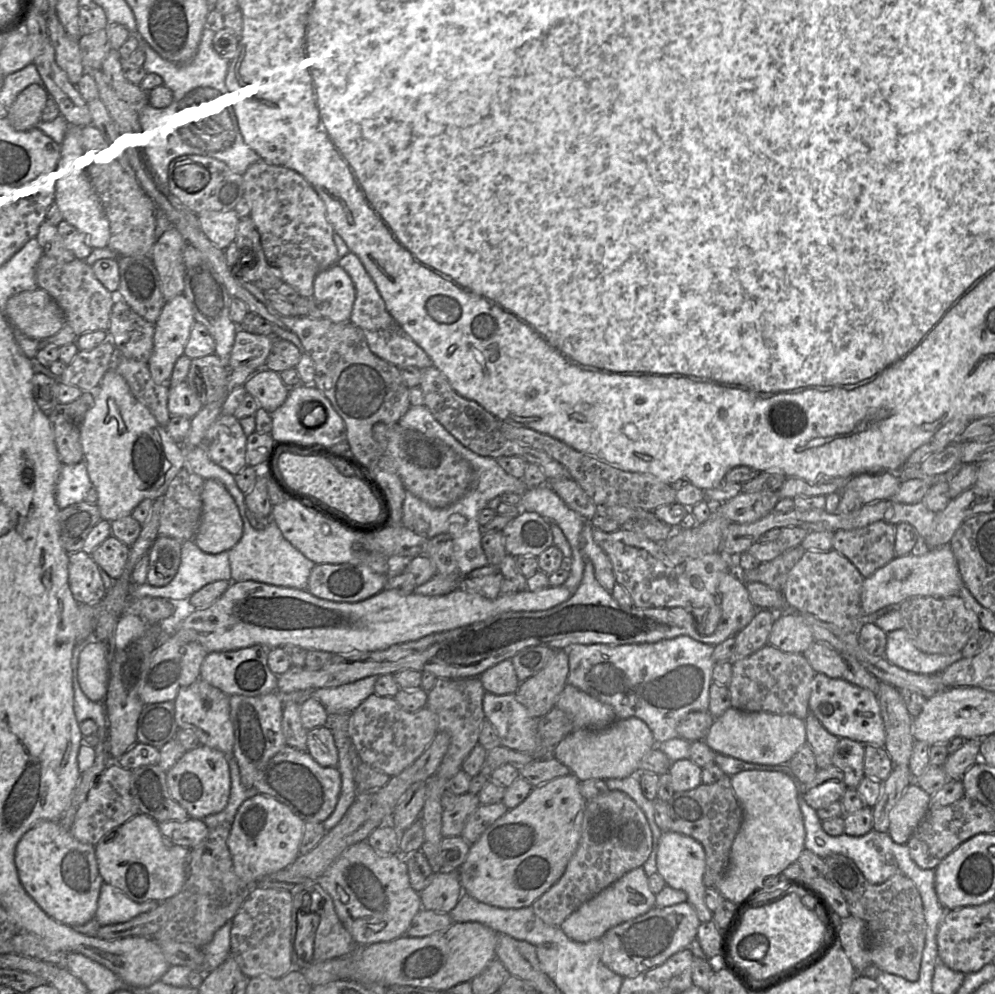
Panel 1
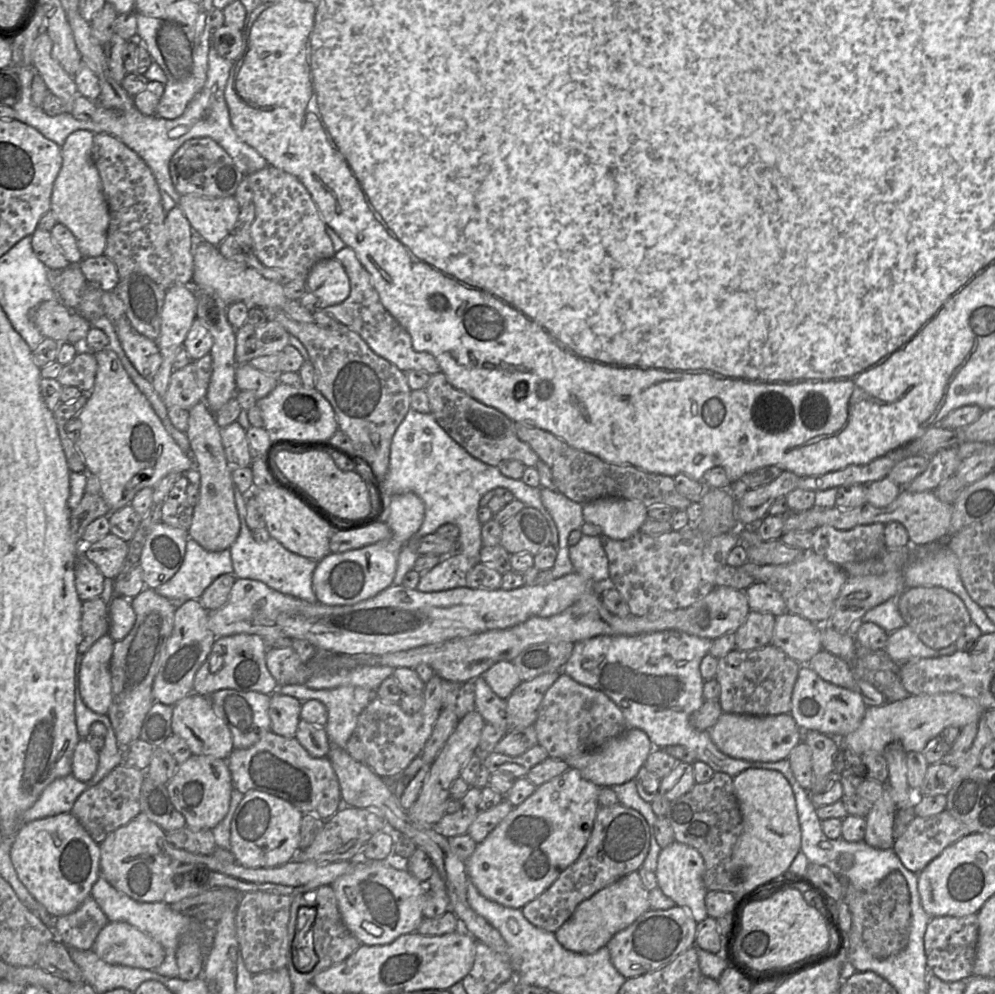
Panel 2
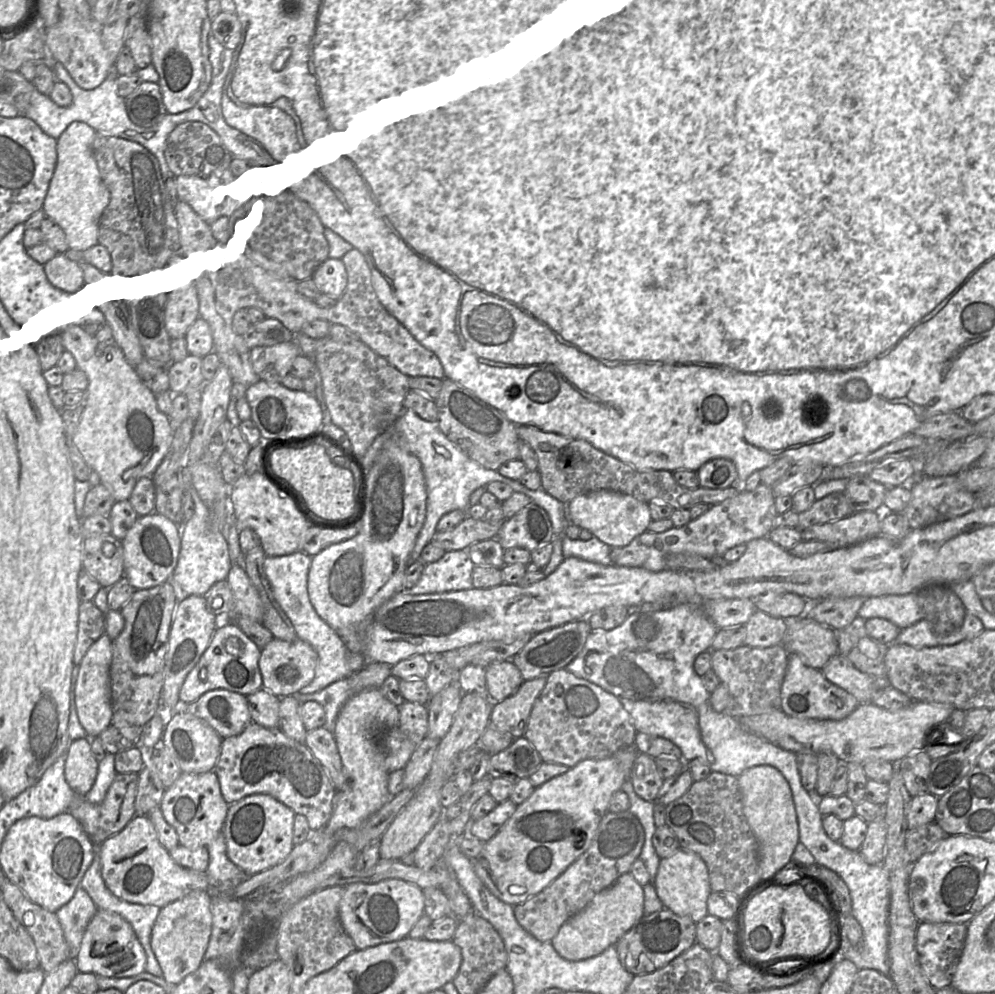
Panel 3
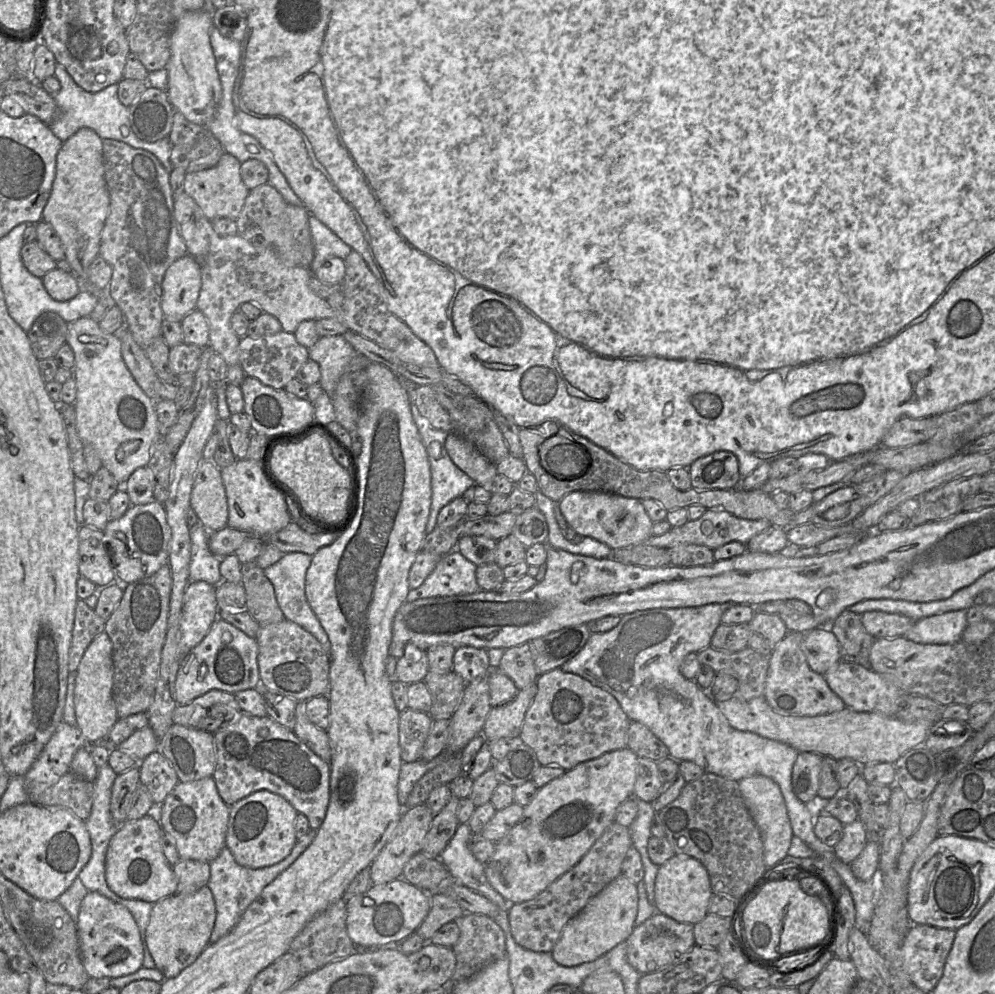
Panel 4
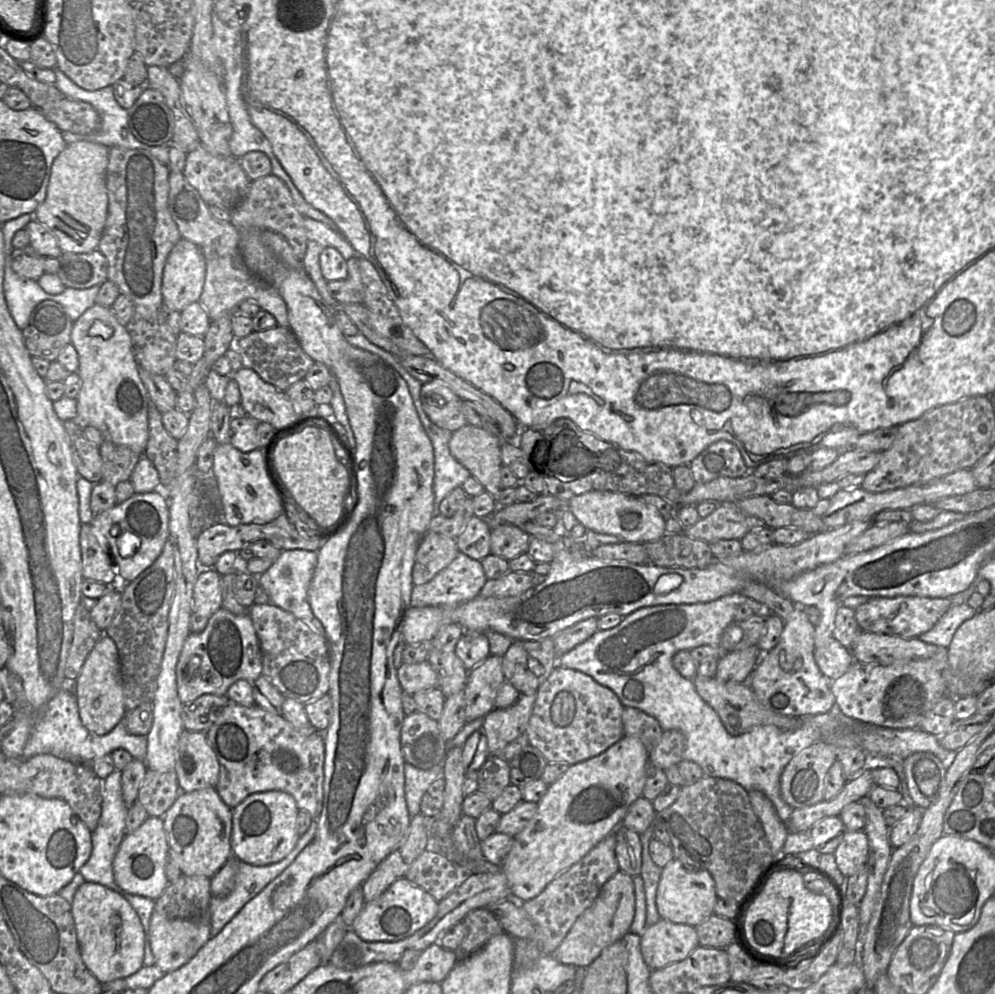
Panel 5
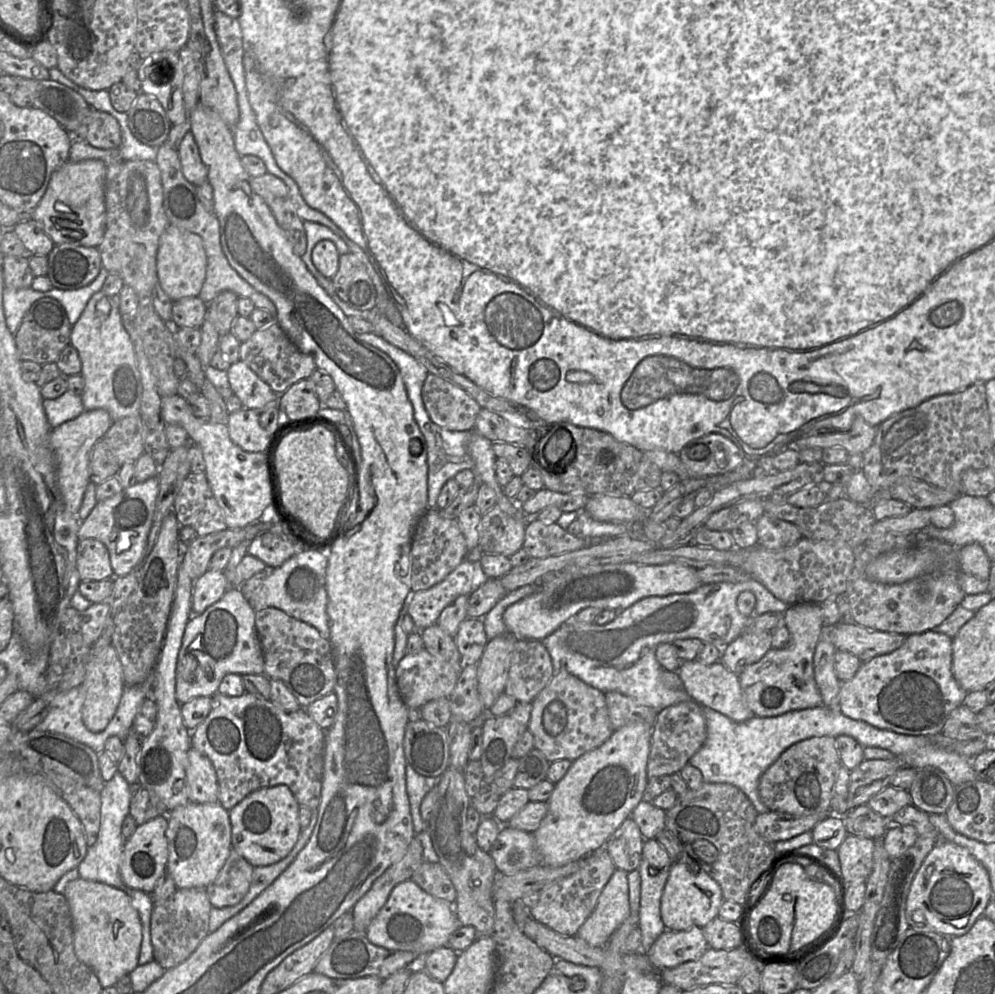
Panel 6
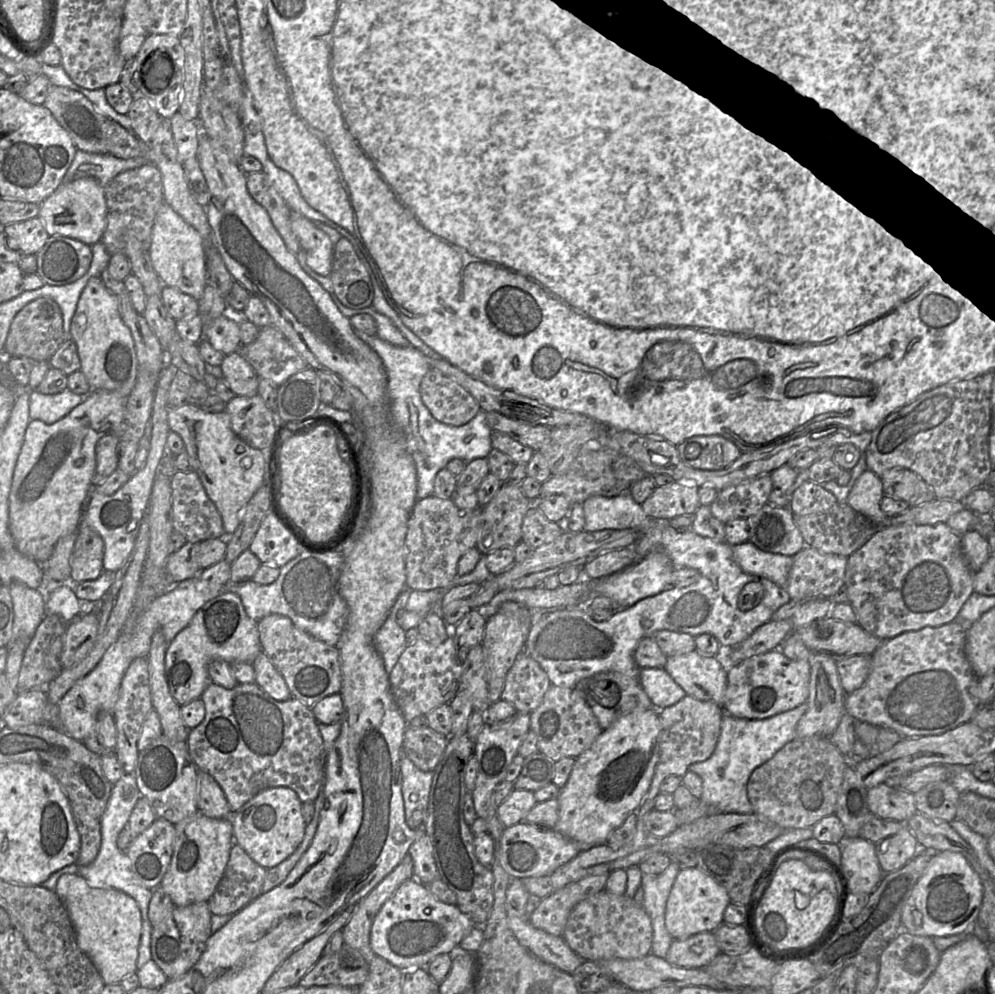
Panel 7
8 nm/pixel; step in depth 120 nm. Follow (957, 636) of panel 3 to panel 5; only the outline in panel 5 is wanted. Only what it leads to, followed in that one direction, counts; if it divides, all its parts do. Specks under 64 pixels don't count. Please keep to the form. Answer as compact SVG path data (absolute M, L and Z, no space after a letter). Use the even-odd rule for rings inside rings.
M967 603L952 605L930 630L918 638L925 643L948 647L958 627L976 612Z

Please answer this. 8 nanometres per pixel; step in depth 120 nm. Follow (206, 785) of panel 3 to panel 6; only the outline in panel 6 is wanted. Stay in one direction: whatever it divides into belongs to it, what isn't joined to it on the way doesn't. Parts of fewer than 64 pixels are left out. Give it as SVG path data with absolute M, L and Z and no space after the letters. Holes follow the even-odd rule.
M188 802L168 812L167 817L166 871L178 889L207 888L218 876L232 848L229 811L219 802L204 804Z

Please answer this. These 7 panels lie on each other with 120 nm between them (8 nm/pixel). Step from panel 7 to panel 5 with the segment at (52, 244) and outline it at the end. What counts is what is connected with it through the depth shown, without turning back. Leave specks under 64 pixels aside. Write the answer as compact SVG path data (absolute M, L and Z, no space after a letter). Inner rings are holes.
M95 249L89 253L62 252L57 275L65 287L87 289L108 279L106 257Z

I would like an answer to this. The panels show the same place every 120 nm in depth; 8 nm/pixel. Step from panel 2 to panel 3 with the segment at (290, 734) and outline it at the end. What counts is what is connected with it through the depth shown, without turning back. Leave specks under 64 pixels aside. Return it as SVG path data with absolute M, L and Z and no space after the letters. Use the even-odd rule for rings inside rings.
M261 689L247 696L252 722L266 728L279 728L280 697Z

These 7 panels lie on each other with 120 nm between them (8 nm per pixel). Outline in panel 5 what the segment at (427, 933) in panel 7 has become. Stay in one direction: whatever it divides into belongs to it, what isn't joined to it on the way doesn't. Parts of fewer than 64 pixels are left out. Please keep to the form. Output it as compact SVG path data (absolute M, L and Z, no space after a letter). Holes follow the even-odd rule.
M405 877L397 879L378 898L364 904L351 929L366 942L395 942L408 938L428 924L438 912L438 902Z

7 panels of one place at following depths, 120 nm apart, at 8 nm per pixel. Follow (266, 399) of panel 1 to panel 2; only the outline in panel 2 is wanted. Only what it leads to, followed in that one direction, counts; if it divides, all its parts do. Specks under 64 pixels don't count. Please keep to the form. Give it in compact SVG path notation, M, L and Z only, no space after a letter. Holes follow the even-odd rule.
M249 363L237 365L235 382L238 391L249 391L257 400L266 397L280 383L278 375L259 371Z

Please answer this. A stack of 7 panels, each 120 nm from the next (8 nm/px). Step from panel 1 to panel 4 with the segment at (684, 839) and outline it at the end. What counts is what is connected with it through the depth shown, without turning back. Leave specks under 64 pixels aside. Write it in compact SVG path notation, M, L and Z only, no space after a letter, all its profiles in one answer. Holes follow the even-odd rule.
M676 854L659 866L655 881L656 913L680 923L696 924L709 913L713 894L708 871L699 860L686 854Z

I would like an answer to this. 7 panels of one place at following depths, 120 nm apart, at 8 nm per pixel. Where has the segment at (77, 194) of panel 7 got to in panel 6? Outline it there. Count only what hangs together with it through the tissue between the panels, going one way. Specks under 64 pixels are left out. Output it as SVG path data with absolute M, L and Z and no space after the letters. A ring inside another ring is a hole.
M87 159L69 162L55 170L47 189L31 218L42 225L55 245L73 244L98 247L106 230L105 182L107 166L102 160Z

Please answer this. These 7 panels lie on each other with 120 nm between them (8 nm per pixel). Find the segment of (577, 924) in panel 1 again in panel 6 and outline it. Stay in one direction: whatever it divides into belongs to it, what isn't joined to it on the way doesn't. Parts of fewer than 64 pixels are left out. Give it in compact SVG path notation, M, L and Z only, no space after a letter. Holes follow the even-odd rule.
M616 869L603 888L592 914L576 936L593 947L605 947L611 935L630 914L628 873Z

